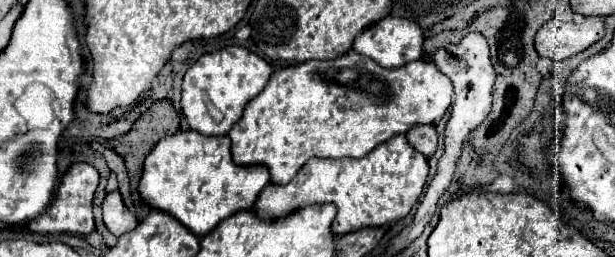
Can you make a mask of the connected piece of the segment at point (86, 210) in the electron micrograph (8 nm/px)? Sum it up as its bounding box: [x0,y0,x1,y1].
[29,163,99,235]

